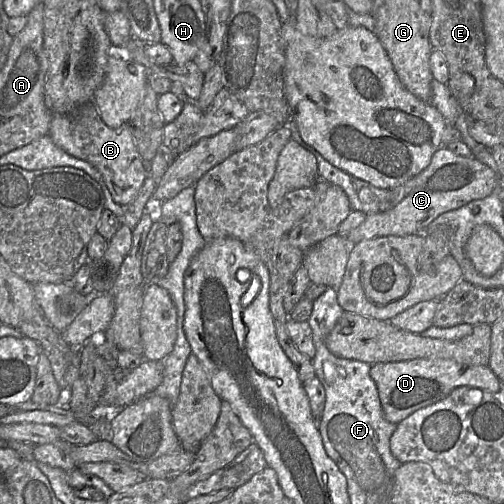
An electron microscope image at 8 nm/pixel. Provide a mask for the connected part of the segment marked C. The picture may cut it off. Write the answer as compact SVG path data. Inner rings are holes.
M441 146L433 154L430 164L424 170L403 184L391 189L391 208L366 214L365 220L348 233L346 240L352 245L362 240L380 236L426 233L426 229L439 215L490 195L502 182L503 179L496 171L482 163L475 156L460 156L452 152L447 146Z

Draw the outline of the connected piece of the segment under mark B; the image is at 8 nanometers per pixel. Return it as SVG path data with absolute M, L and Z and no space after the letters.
M91 99L69 113L53 114L49 135L59 148L99 170L116 203L127 206L136 198L146 179L146 162L135 145L130 122L116 129L108 127Z

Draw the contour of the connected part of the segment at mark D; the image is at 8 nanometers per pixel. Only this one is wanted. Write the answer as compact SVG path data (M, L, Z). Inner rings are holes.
M446 358L379 362L372 364L370 375L376 383L385 418L395 424L420 408L445 399L458 387L471 386L490 392L497 392L503 387L489 365L470 366Z

